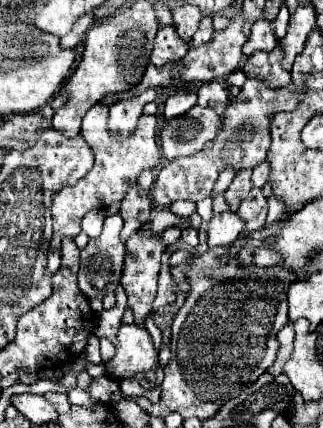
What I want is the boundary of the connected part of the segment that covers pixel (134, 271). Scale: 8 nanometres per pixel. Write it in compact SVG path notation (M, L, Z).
M136 231L126 241L126 259L124 259L124 273L120 279L120 285L124 287L124 293L128 297L128 309L134 315L134 323L140 329L146 329L146 317L152 313L152 303L156 297L156 281L160 273L160 255L168 251L168 245L160 239L148 239L144 231Z

